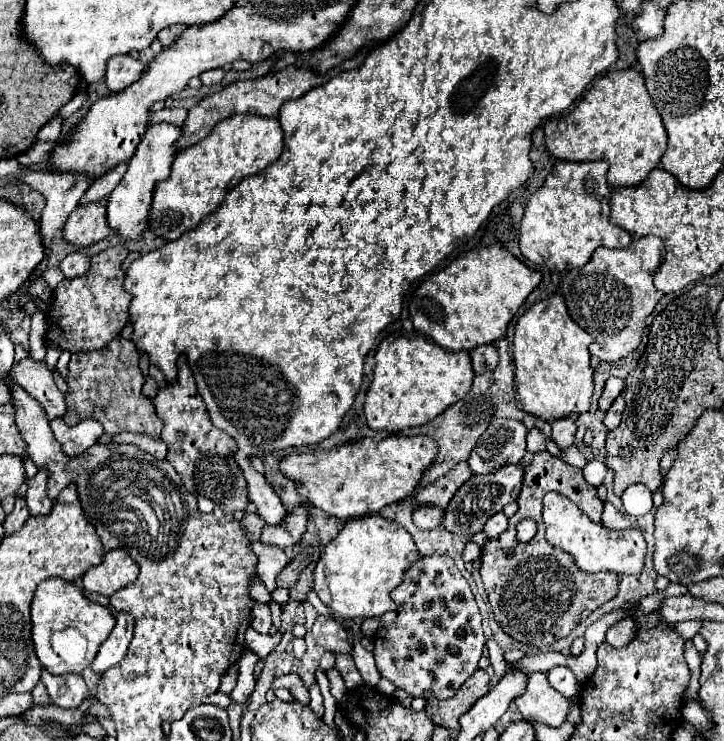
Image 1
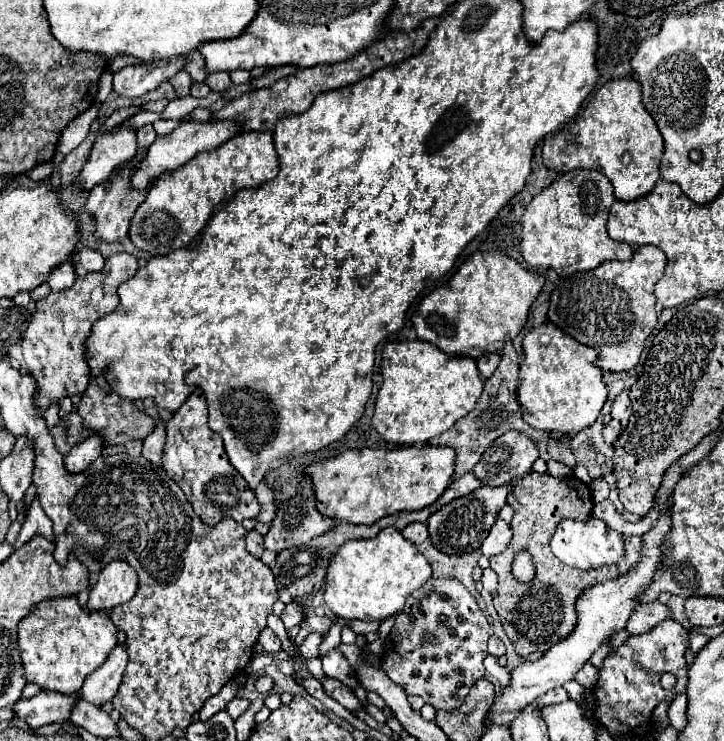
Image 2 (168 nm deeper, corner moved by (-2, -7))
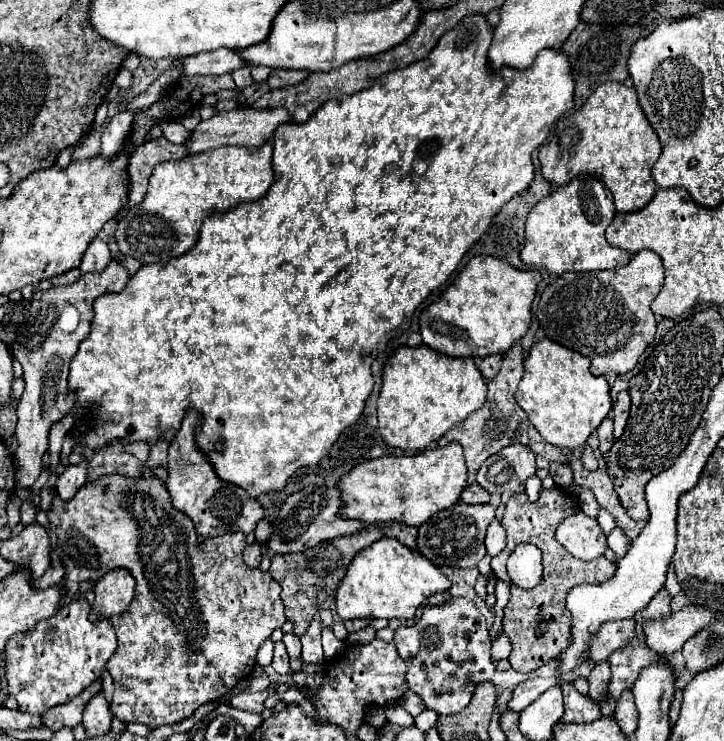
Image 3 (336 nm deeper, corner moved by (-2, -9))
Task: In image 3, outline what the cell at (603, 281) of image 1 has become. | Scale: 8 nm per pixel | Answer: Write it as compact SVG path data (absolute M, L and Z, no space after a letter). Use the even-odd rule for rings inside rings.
M643 249L635 253L625 267L591 273L563 273L543 291L537 319L549 339L587 355L593 375L605 375L609 371L625 375L637 365L655 335L657 319L651 311L651 301L661 291L661 285L661 257Z

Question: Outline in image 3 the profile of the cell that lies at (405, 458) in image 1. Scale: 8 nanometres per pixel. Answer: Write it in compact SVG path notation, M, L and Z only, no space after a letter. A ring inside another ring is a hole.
M459 443L427 449L417 455L379 457L353 467L337 483L341 493L339 515L345 519L357 519L363 523L389 523L401 521L407 525L421 525L431 515L447 509L459 501L463 487L467 485L467 469L463 449Z

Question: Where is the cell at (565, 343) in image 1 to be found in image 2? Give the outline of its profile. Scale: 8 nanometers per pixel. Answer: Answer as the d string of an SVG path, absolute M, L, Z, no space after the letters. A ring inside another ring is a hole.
M551 323L531 329L523 339L523 351L517 389L523 419L535 429L561 435L575 435L581 429L591 427L607 401L601 369L593 365L597 351L579 345Z

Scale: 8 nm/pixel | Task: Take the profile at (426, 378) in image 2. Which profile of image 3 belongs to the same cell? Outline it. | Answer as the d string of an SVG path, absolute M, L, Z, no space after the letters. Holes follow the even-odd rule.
M427 345L419 347L399 347L385 363L383 369L383 385L381 385L381 395L377 399L377 417L379 417L379 431L381 437L387 445L407 449L407 451L417 451L417 449L427 449L435 441L439 441L447 429L453 425L461 423L467 415L475 413L477 409L483 407L487 395L487 385L483 375L479 373L475 361L471 357L445 357Z

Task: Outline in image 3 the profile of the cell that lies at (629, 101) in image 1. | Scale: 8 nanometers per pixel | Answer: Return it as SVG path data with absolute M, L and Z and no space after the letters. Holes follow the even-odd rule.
M615 81L601 83L577 113L559 119L557 125L553 127L549 141L545 145L541 145L541 149L539 149L541 171L547 181L551 181L555 185L565 185L579 173L597 175L607 185L607 189L613 193L617 211L625 211L625 213L637 211L653 199L657 185L651 177L651 169L653 169L655 161L659 159L659 155L661 155L661 143L659 143L653 127L649 125L643 109L639 107L635 89L631 85L623 85L623 83L615 83Z

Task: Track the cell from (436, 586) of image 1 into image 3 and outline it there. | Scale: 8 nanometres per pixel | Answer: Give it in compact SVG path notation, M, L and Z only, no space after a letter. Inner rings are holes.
M451 597L443 605L423 607L421 621L411 627L401 625L395 631L393 643L407 665L407 689L417 693L427 709L439 715L463 711L471 701L475 685L491 681L495 673L487 621L467 597Z

